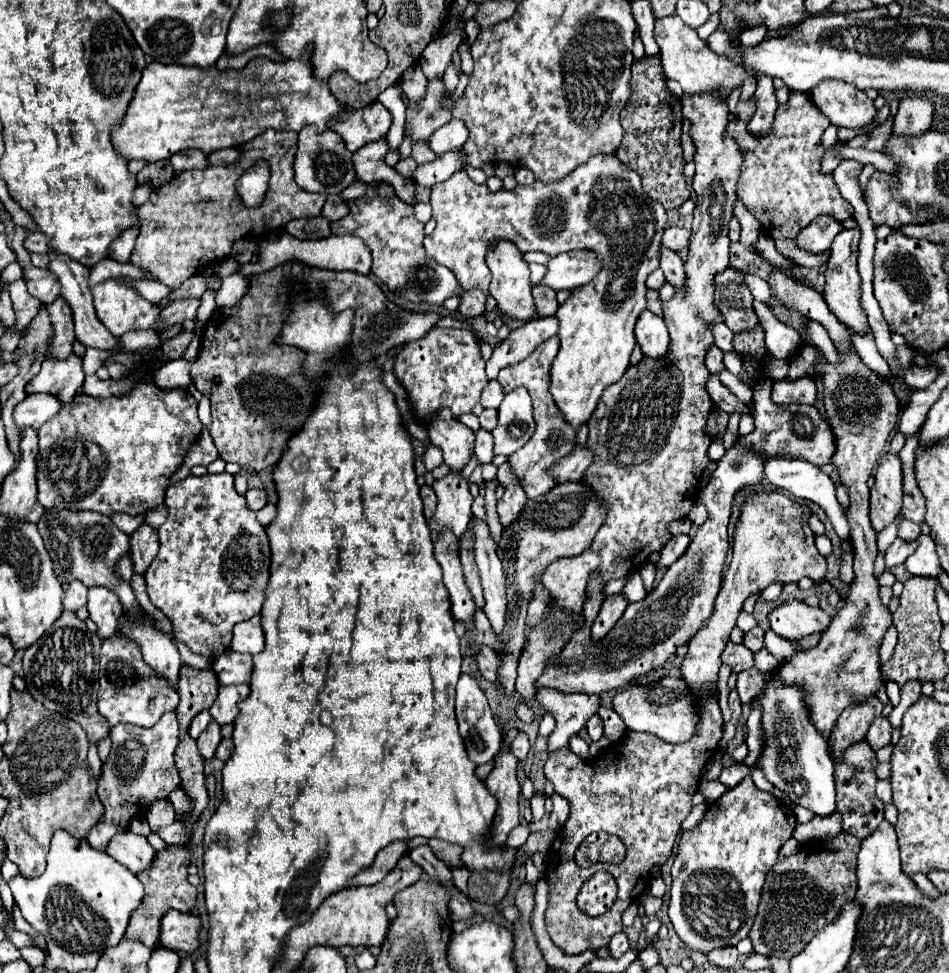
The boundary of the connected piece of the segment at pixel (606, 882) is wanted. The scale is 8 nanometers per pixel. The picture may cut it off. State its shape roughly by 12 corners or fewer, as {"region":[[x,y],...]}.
{"region":[[598,871],[580,889],[578,907],[604,915],[616,901],[616,879]]}

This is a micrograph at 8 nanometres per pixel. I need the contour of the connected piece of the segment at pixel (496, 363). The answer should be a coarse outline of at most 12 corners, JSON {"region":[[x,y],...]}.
{"region":[[540,317],[510,331],[486,361],[496,379],[502,367],[526,359],[558,333],[556,317]]}

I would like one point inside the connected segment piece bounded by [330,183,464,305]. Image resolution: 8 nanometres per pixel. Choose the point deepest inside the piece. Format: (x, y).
(387, 225)

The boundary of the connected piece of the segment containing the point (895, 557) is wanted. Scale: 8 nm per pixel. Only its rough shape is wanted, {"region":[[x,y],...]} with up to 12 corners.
{"region":[[902,539],[886,551],[886,567],[904,563],[914,551],[916,541],[906,543]]}

